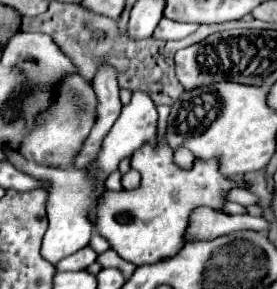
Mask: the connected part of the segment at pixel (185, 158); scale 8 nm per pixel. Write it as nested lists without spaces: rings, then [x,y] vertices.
[[[178,147],[178,151],[174,153],[174,161],[184,167],[184,169],[190,169],[192,167],[192,161],[194,161],[194,155],[190,153],[190,149],[186,147]]]

